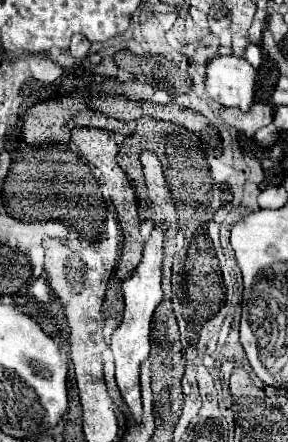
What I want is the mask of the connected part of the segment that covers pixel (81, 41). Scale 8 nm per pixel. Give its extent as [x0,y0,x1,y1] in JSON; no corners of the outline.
[69,33,91,59]

